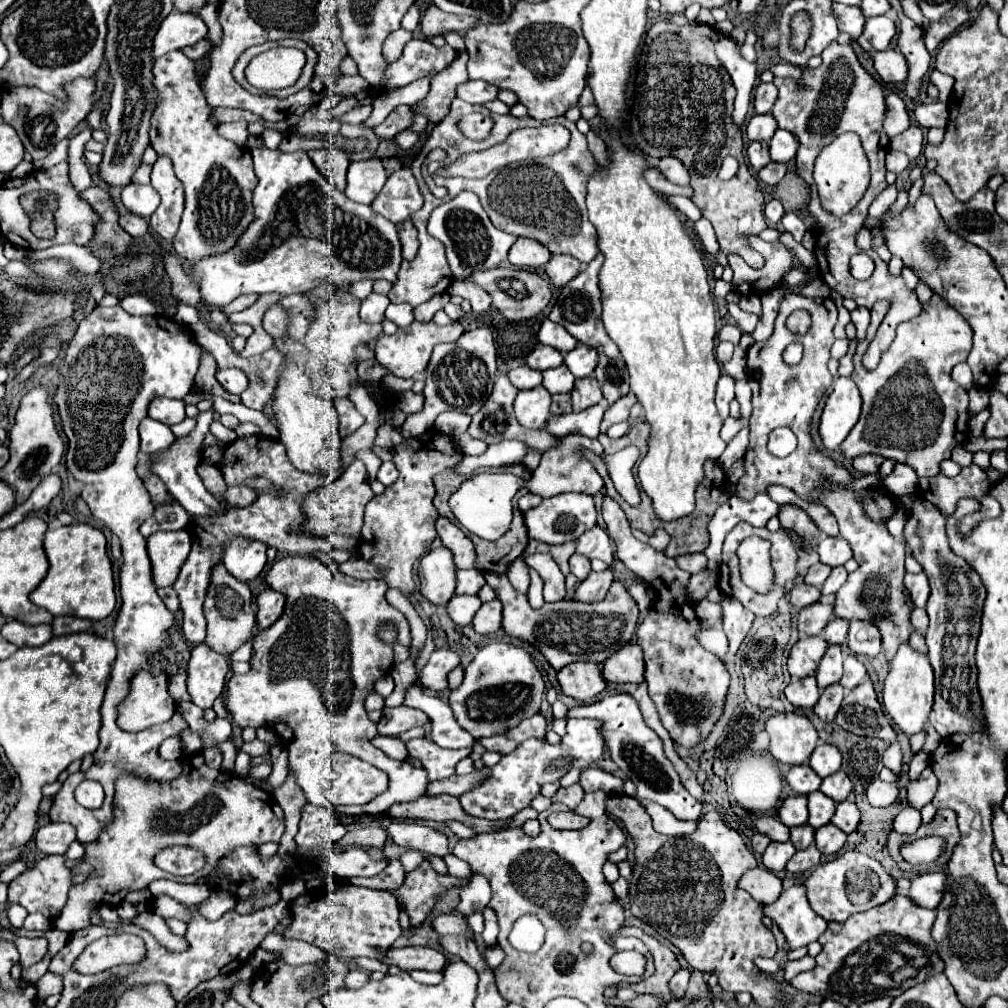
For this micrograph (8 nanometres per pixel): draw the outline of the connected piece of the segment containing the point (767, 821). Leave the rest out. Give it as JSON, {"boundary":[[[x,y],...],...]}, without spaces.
{"boundary":[[[763,814],[761,818],[757,818],[755,830],[769,836],[775,842],[787,842],[789,840],[789,828],[777,816],[771,816],[771,814]]]}

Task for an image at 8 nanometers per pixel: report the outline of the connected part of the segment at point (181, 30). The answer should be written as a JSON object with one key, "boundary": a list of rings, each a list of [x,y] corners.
{"boundary":[[[173,10],[159,26],[155,38],[153,38],[153,48],[151,48],[151,58],[157,60],[159,56],[171,52],[171,50],[181,50],[185,46],[191,46],[205,38],[207,26],[197,14],[183,14]]]}

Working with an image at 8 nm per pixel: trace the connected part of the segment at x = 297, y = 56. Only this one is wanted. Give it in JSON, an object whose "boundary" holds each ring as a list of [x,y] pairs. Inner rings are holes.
{"boundary":[[[279,46],[255,56],[245,68],[245,76],[253,88],[273,92],[293,86],[301,76],[303,66],[305,54],[299,48]]]}

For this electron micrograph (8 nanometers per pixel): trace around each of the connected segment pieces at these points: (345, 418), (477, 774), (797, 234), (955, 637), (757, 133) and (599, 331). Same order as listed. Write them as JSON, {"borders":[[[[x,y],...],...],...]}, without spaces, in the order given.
{"borders":[[[[337,398],[337,400],[333,400],[333,404],[335,404],[337,412],[339,412],[341,436],[343,438],[349,436],[349,434],[353,434],[365,422],[365,418],[355,410],[355,406],[353,406],[353,402],[349,398]]],[[[487,768],[483,770],[473,770],[467,776],[459,776],[459,778],[445,778],[445,780],[435,780],[429,782],[427,792],[429,796],[435,794],[451,794],[451,796],[461,796],[465,790],[469,790],[469,786],[473,786],[473,778],[481,778],[481,774],[485,774]]],[[[787,212],[787,214],[781,218],[781,224],[783,224],[783,228],[785,228],[787,232],[791,232],[791,234],[793,234],[793,238],[795,238],[797,242],[801,242],[803,234],[807,232],[805,222],[803,222],[797,214],[793,214],[793,212]]],[[[919,498],[913,502],[913,514],[905,524],[903,536],[909,554],[923,566],[931,586],[925,606],[929,614],[925,640],[929,648],[929,662],[935,672],[935,704],[929,724],[943,738],[953,732],[977,730],[977,722],[981,720],[981,698],[977,690],[977,668],[973,654],[985,604],[983,580],[965,558],[951,550],[945,534],[945,516],[933,504]]],[[[753,114],[749,124],[747,124],[747,136],[749,140],[765,140],[769,142],[773,138],[777,130],[777,122],[771,114],[765,114],[765,116],[759,116],[759,114]]],[[[597,254],[589,264],[581,268],[581,272],[559,290],[559,298],[549,314],[549,320],[561,324],[579,344],[593,346],[599,354],[609,358],[619,358],[617,344],[609,338],[601,322],[601,288],[599,288],[599,270],[603,266],[603,254]]]]}

